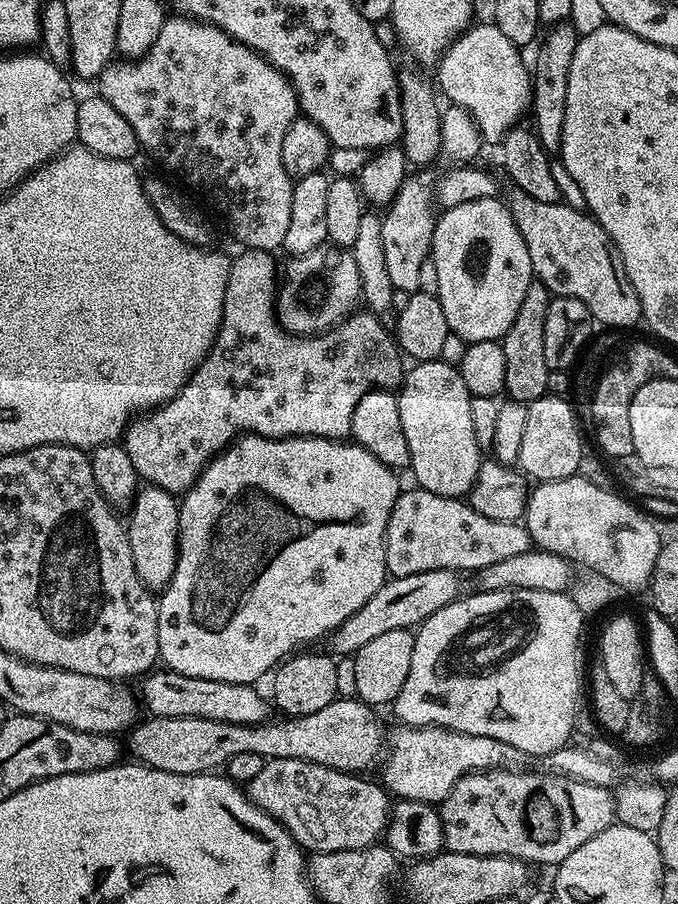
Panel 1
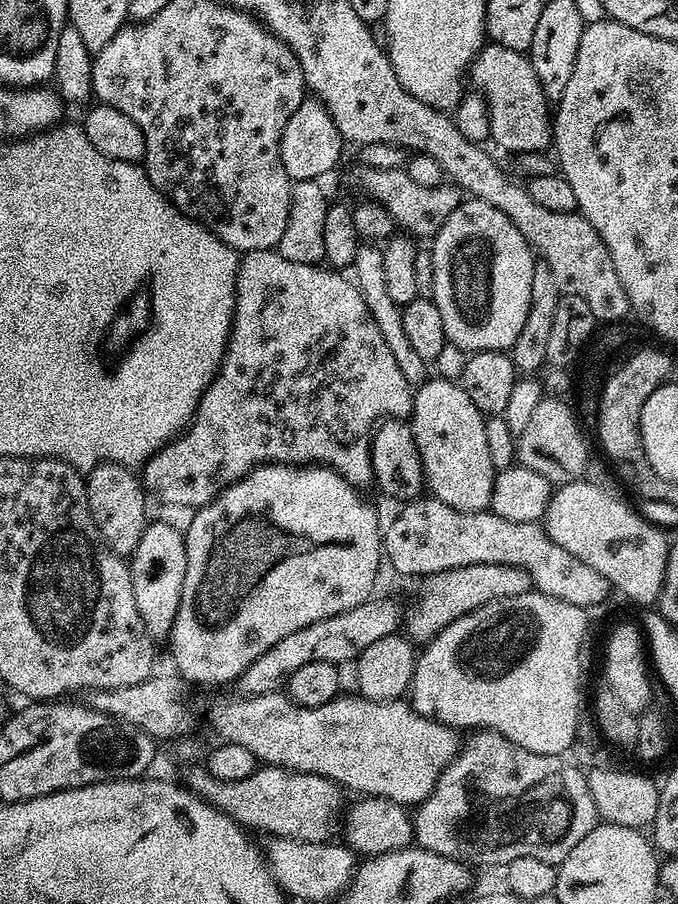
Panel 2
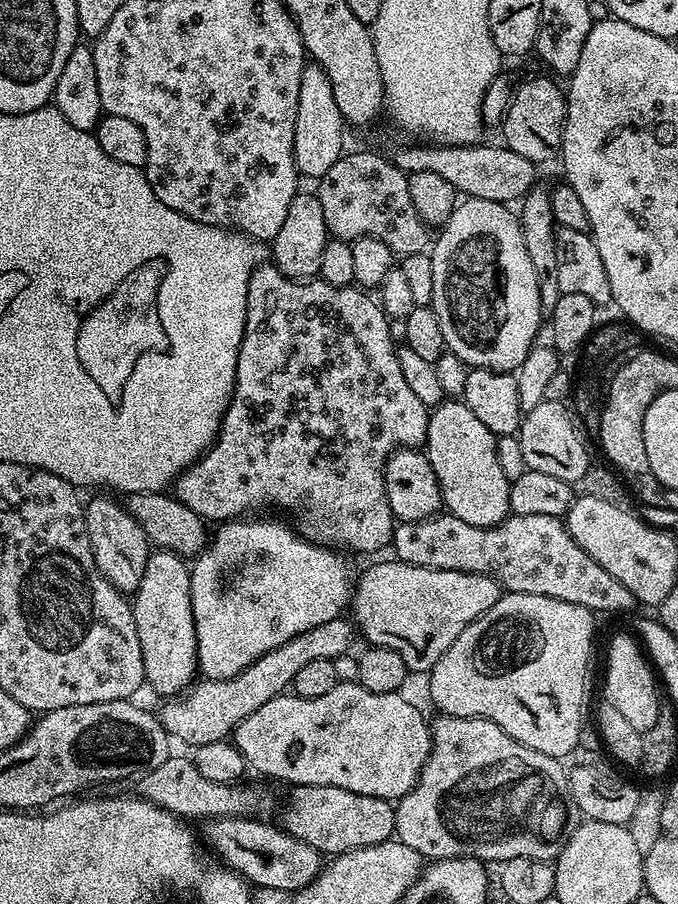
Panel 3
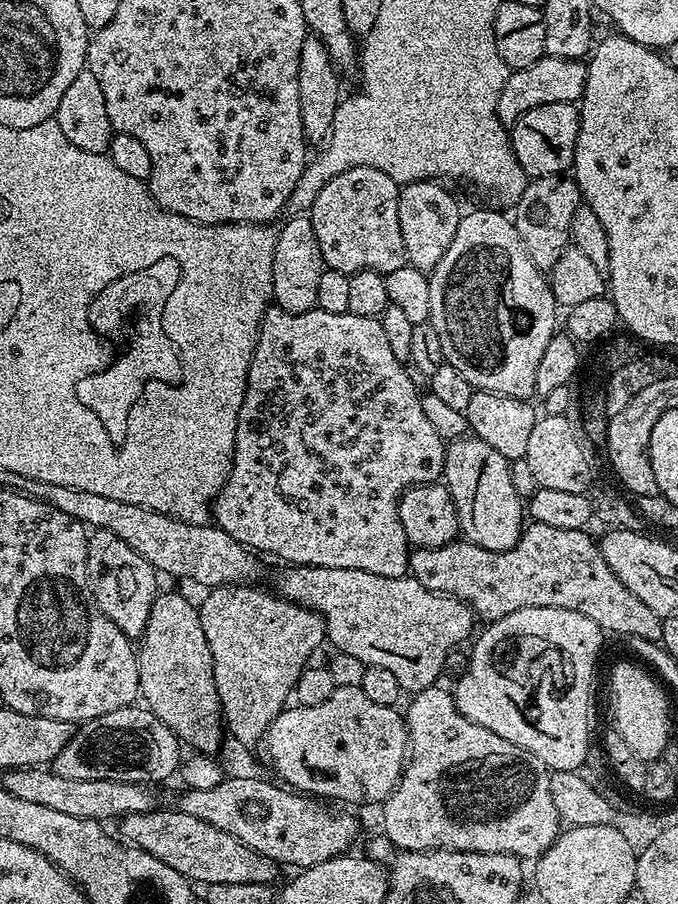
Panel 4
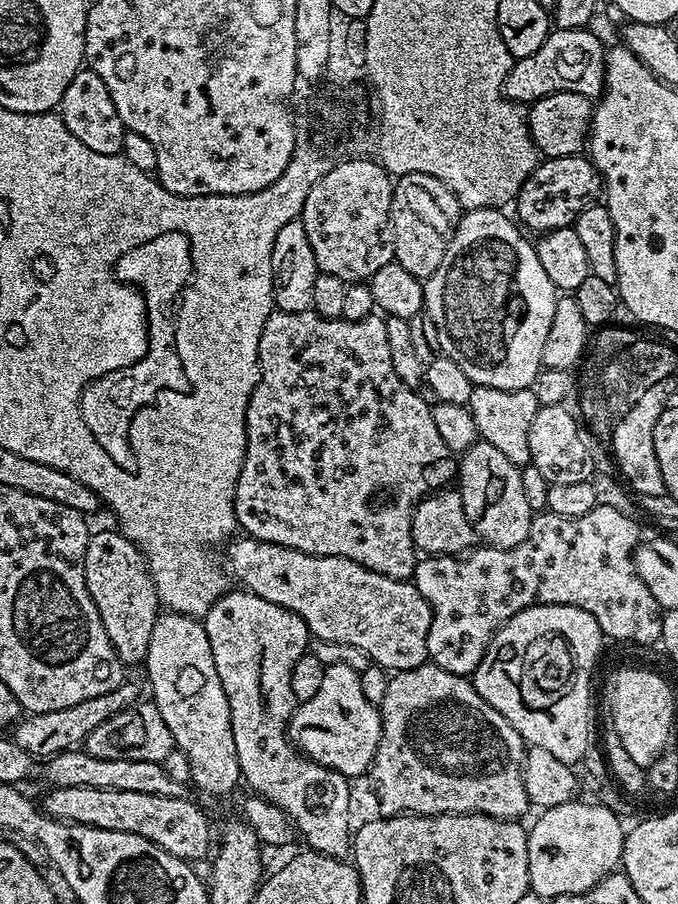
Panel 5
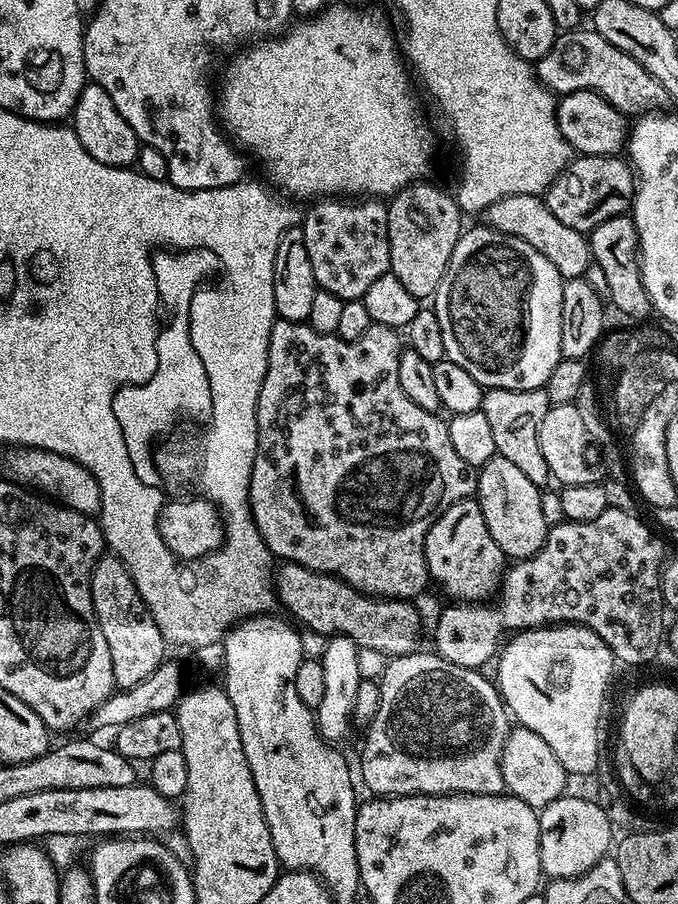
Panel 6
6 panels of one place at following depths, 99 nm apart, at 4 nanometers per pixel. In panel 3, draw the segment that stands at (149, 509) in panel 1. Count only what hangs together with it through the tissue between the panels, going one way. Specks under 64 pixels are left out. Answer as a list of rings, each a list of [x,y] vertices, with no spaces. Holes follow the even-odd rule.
[[[156,550],[146,562],[141,584],[130,603],[138,642],[142,646],[142,662],[147,687],[161,692],[161,697],[171,698],[187,689],[197,679],[196,623],[190,598],[192,577],[185,557],[176,552]]]

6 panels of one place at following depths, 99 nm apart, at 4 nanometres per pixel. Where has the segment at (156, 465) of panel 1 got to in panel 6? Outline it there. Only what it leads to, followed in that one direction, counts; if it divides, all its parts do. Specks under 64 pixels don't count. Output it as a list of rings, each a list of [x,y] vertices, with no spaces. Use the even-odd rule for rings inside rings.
[[[277,319],[268,335],[268,369],[258,394],[256,407],[256,425],[258,426],[258,450],[250,474],[248,501],[254,522],[273,557],[290,564],[301,564],[311,572],[325,572],[327,576],[336,576],[369,596],[378,596],[385,600],[412,600],[430,584],[425,558],[425,540],[430,526],[454,502],[466,500],[476,495],[477,469],[470,467],[450,446],[450,434],[447,423],[434,412],[414,406],[398,382],[398,358],[402,351],[402,336],[395,328],[387,328],[372,323],[357,340],[341,340],[335,334],[322,334],[306,322]]]

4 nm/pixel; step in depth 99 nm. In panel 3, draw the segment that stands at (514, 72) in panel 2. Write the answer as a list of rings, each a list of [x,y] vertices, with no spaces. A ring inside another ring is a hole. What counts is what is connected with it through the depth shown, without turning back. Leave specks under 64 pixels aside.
[[[551,75],[536,76],[524,85],[517,87],[508,103],[508,113],[504,116],[502,131],[503,143],[523,158],[528,158],[537,166],[543,160],[557,159],[562,134],[564,133],[564,115],[566,114],[566,92]]]

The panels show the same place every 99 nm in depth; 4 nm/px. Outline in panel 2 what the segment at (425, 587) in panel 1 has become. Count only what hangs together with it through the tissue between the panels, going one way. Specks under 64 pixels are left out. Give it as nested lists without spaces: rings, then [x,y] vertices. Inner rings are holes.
[[[371,598],[364,604],[354,606],[353,609],[346,610],[342,614],[334,614],[330,618],[322,618],[322,622],[310,622],[310,626],[302,626],[302,630],[294,630],[294,634],[286,634],[286,638],[282,638],[274,646],[270,646],[270,650],[266,650],[266,654],[258,654],[258,658],[254,658],[254,662],[240,676],[238,687],[241,688],[245,697],[265,696],[271,692],[279,692],[285,687],[290,678],[290,674],[294,674],[294,670],[298,670],[301,666],[306,666],[306,662],[330,662],[338,665],[347,660],[358,659],[362,654],[362,650],[366,650],[366,646],[370,646],[373,642],[378,642],[378,638],[386,638],[393,635],[397,631],[396,628],[402,624],[402,608],[395,604],[392,600],[377,600]]]

